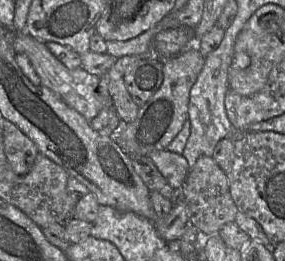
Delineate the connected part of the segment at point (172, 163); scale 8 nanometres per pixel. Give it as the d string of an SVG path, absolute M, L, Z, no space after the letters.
M167 149L154 150L147 155L173 189L183 188L189 172L186 158Z

